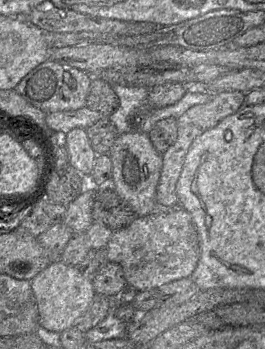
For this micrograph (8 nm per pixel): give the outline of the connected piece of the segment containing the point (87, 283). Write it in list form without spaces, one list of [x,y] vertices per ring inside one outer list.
[[[54,260],[31,281],[38,313],[39,326],[56,333],[72,328],[90,308],[95,290],[92,277],[84,276],[77,267]]]

